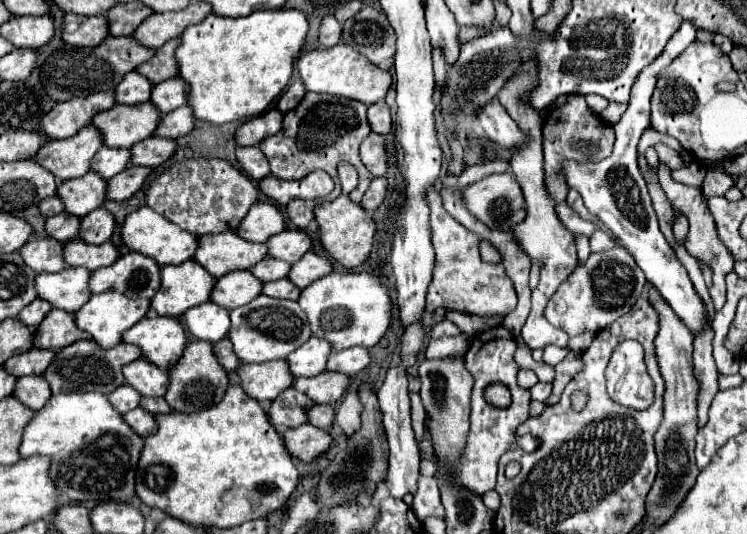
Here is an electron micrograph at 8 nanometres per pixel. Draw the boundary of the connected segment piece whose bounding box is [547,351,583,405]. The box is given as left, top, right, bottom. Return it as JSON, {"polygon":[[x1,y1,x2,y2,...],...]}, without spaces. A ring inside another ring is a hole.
{"polygon":[[569,351,567,357,555,367,555,378,553,380,553,391,547,399,547,405,553,405,559,401,561,397,561,391,565,389,565,385,571,381,571,377,583,367,583,361,580,355]]}

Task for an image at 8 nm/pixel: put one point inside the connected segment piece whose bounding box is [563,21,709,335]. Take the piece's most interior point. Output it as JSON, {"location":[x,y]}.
{"location":[614,190]}

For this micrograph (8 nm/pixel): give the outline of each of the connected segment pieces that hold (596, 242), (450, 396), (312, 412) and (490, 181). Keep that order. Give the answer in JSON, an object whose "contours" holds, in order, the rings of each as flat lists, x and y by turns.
{"contours":[[[595,231,589,237,589,245,591,245,591,251,603,251,603,249,613,249,615,247,611,237,607,233,603,233,603,231]],[[445,357,445,359,425,359,419,365,419,377,421,377,421,399,425,405,425,411,431,415,429,433,433,439,433,449,437,453,439,465,443,461,457,459,461,453,461,447,465,445,465,435,469,431,469,399,471,399,471,387,473,377,465,367,463,357]],[[313,405,307,411,307,423,327,431,331,427,331,423,333,423,333,407,331,405]],[[495,173,489,175,473,185,467,185,465,189,461,189,463,195,463,203,465,207,481,221,485,223,489,229,499,229,499,231,509,231,511,227,515,227,519,221,523,221,525,217,525,201,523,201,523,193,515,181,515,177,511,173]]]}

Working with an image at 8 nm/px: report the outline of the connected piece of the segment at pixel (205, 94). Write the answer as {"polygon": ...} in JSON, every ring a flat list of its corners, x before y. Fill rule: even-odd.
{"polygon":[[297,9,255,11,255,13,247,15,247,17,237,17,237,19,233,19,233,17,219,17,219,15,213,15,213,13,211,13,211,15,207,15,207,17,203,19,203,23,195,23,195,25,185,27,185,31,183,31,183,35,181,35,181,43,179,43,177,51,175,51,175,61,177,61,177,67,179,67,177,77,183,79,183,81,191,87,191,91,189,91,189,107,193,109,193,115,195,115,199,121,209,121,209,123,221,125,221,123,229,123,229,121,253,119,253,117,261,115,263,111,267,111,267,107,283,93,283,89,285,89,285,85,287,85,287,81,289,81,289,77,291,77,293,59,295,59,297,51,303,47,303,41,305,41,305,35,307,35,307,27,309,27,307,17,305,17,301,11,297,11]]}

